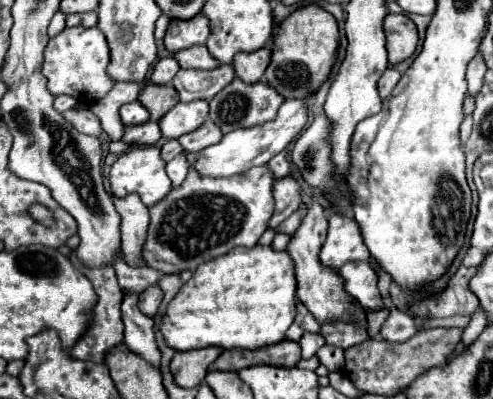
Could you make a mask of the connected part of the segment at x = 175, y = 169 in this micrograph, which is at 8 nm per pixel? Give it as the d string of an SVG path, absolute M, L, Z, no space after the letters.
M180 153L178 157L174 157L168 165L166 165L168 177L172 181L172 187L180 187L188 175L188 163L186 163L186 155Z

